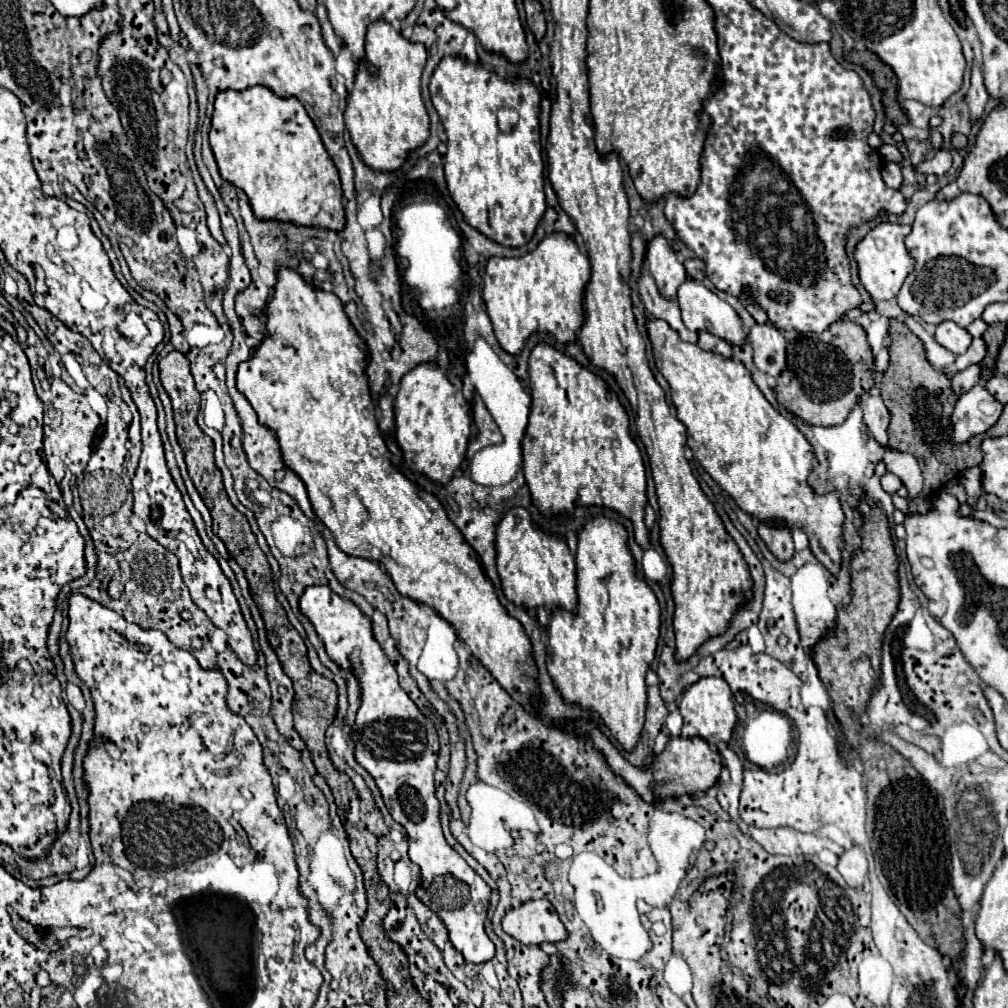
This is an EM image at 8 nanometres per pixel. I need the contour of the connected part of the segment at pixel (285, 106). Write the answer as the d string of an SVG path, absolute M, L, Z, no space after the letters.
M254 86L244 92L220 92L214 102L210 146L214 150L222 178L246 192L256 218L326 228L334 232L344 230L340 176L320 140L314 122L296 98L280 98L264 86Z

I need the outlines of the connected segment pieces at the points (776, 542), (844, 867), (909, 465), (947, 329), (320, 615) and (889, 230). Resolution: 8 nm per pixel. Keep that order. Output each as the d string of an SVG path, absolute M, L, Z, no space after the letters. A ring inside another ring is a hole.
M760 524L758 534L764 540L764 544L770 548L776 560L786 562L794 556L794 542L788 528L778 528L774 524Z
M852 846L840 856L838 872L848 882L850 888L864 886L864 882L868 878L868 860L866 860L860 846Z
M886 450L884 464L886 464L888 472L896 474L904 482L904 486L910 492L910 498L916 500L920 490L922 490L922 472L920 472L920 466L918 466L916 458L912 454Z
M942 322L936 328L934 338L938 344L942 344L944 348L948 348L954 354L964 354L972 342L972 336L968 334L968 330L958 326L956 322Z
M310 586L300 598L300 608L314 624L332 660L342 668L354 668L362 682L362 706L352 726L356 760L374 776L392 818L408 832L410 860L422 870L422 884L416 896L444 920L454 948L460 950L468 962L480 964L492 960L496 950L484 930L490 888L446 842L442 832L440 802L434 784L440 744L432 720L426 718L400 688L394 664L372 634L372 620L352 600L338 596L328 586ZM356 654L362 664L352 662Z
M882 222L874 230L870 230L868 236L862 242L858 242L858 246L854 250L854 256L856 256L856 262L858 262L860 282L870 292L870 296L874 300L894 298L898 294L900 286L904 284L906 276L912 272L914 260L912 260L912 256L908 254L906 246L904 246L904 240L906 240L910 230L912 230L910 226Z

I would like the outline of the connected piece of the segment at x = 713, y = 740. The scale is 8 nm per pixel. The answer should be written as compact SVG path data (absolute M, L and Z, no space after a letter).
M700 678L696 684L692 684L684 694L678 704L682 716L684 716L684 726L682 726L682 736L702 736L708 740L712 746L718 742L728 742L732 738L732 730L738 722L734 702L732 702L732 692L728 684L722 678Z

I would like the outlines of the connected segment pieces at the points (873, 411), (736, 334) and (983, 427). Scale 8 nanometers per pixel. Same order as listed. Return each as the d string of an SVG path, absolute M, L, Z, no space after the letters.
M868 396L862 402L862 412L864 412L864 424L866 424L868 432L870 432L870 436L882 448L888 448L888 422L890 422L890 414L888 414L881 396Z
M686 280L678 288L678 304L680 304L680 310L682 310L682 320L684 320L688 330L692 330L692 332L712 332L714 336L720 336L722 340L726 340L732 346L744 346L748 342L748 334L744 330L744 324L742 324L742 318L738 316L738 312L726 300L720 300L714 292L710 292L700 282Z
M976 384L964 396L960 396L952 412L952 442L960 444L968 438L986 432L1002 414L1002 404L982 386Z

